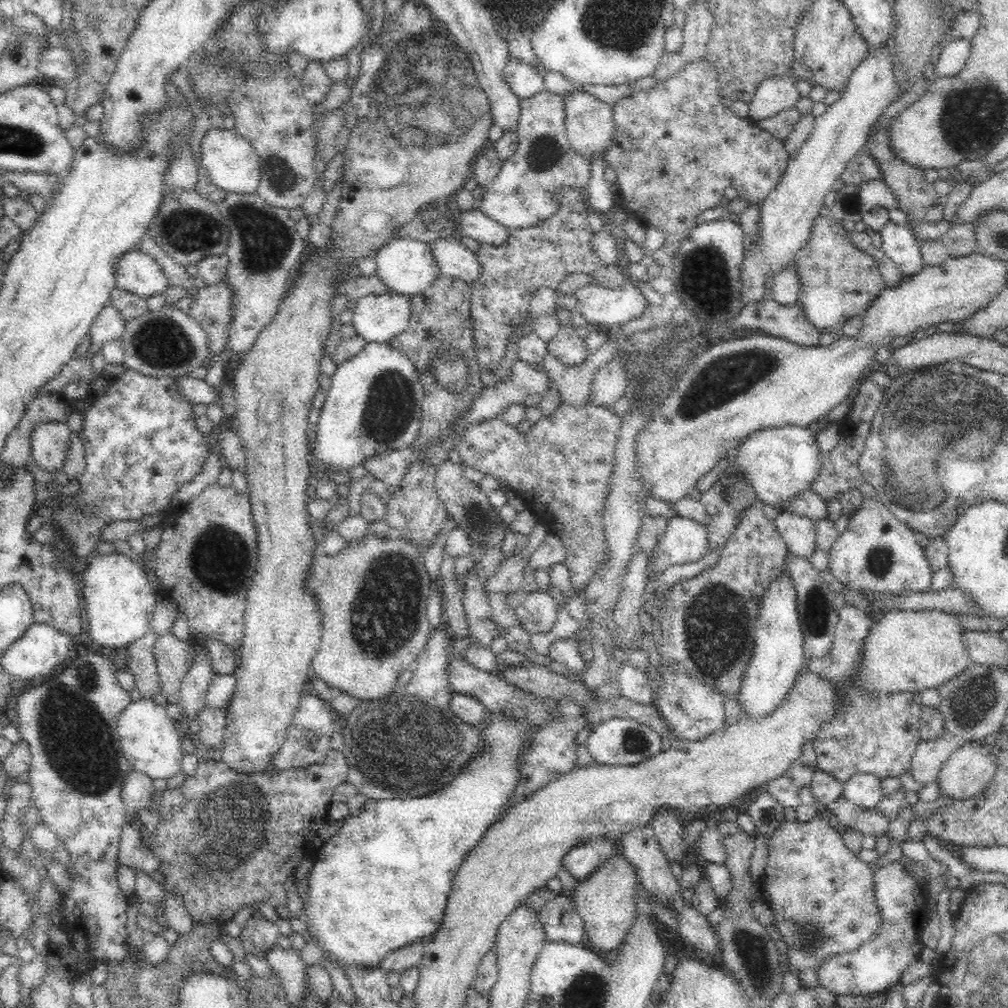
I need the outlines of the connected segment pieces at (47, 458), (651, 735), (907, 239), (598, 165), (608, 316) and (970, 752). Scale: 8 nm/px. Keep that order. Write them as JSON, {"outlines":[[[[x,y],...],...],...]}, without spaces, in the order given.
{"outlines":[[[[64,421],[37,424],[30,435],[33,460],[48,473],[62,470],[70,435]]],[[[610,718],[593,726],[584,743],[596,765],[638,766],[660,754],[661,736],[649,726],[624,718]]],[[[891,222],[880,230],[884,254],[896,264],[905,278],[920,274],[927,264],[919,241],[908,224]]],[[[594,153],[588,160],[591,163],[591,175],[587,186],[586,199],[590,212],[602,215],[612,210],[618,203],[617,195],[610,187],[611,184],[604,181],[604,159],[600,153]]],[[[629,281],[618,290],[606,290],[596,284],[586,285],[575,295],[584,319],[612,332],[618,325],[641,318],[651,305],[648,298]]],[[[979,741],[964,743],[958,747],[948,758],[937,778],[939,797],[942,800],[950,800],[952,803],[967,802],[980,796],[990,784],[994,776],[995,758],[991,753],[991,746],[982,746]]]]}

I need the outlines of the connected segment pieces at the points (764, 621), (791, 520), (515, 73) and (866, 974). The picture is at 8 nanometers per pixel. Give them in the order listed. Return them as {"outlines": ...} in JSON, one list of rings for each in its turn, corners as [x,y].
{"outlines":[[[[782,573],[775,578],[763,594],[759,607],[759,617],[755,630],[754,654],[746,670],[742,692],[738,701],[744,704],[741,716],[757,717],[771,713],[781,703],[790,690],[796,677],[804,670],[803,634],[798,609],[798,591],[796,581],[790,575]]],[[[779,512],[775,527],[790,553],[809,560],[815,551],[816,522],[802,515]]],[[[508,58],[506,72],[504,73],[506,73],[508,85],[512,87],[512,91],[520,97],[520,100],[530,98],[545,90],[544,77],[539,68]]],[[[892,862],[876,869],[875,892],[882,913],[882,935],[872,943],[859,947],[855,952],[832,956],[815,969],[817,984],[824,986],[834,995],[868,996],[886,994],[892,986],[901,982],[902,972],[908,964],[920,958],[923,948],[923,925],[928,919],[927,894],[907,875],[901,864]]]]}

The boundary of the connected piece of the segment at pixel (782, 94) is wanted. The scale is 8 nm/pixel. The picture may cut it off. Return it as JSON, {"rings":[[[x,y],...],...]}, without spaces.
{"rings":[[[770,78],[760,84],[756,90],[749,104],[748,118],[753,123],[770,118],[780,111],[794,108],[800,99],[800,93],[792,78]]]}

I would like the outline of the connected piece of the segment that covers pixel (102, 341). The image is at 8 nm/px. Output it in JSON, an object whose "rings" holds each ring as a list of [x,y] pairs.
{"rings":[[[108,301],[97,317],[97,325],[89,331],[89,335],[92,337],[92,343],[89,344],[91,350],[88,354],[94,354],[94,352],[106,344],[120,341],[125,322],[125,317],[122,316],[122,312],[118,311]]]}

